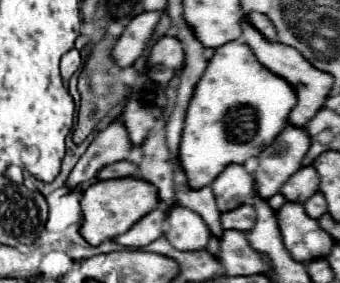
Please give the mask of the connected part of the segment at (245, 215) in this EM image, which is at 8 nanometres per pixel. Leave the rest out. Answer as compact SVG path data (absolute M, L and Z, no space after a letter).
M241 205L235 207L233 211L225 211L221 215L221 225L223 229L239 229L239 231L249 231L255 223L255 209L251 205Z

